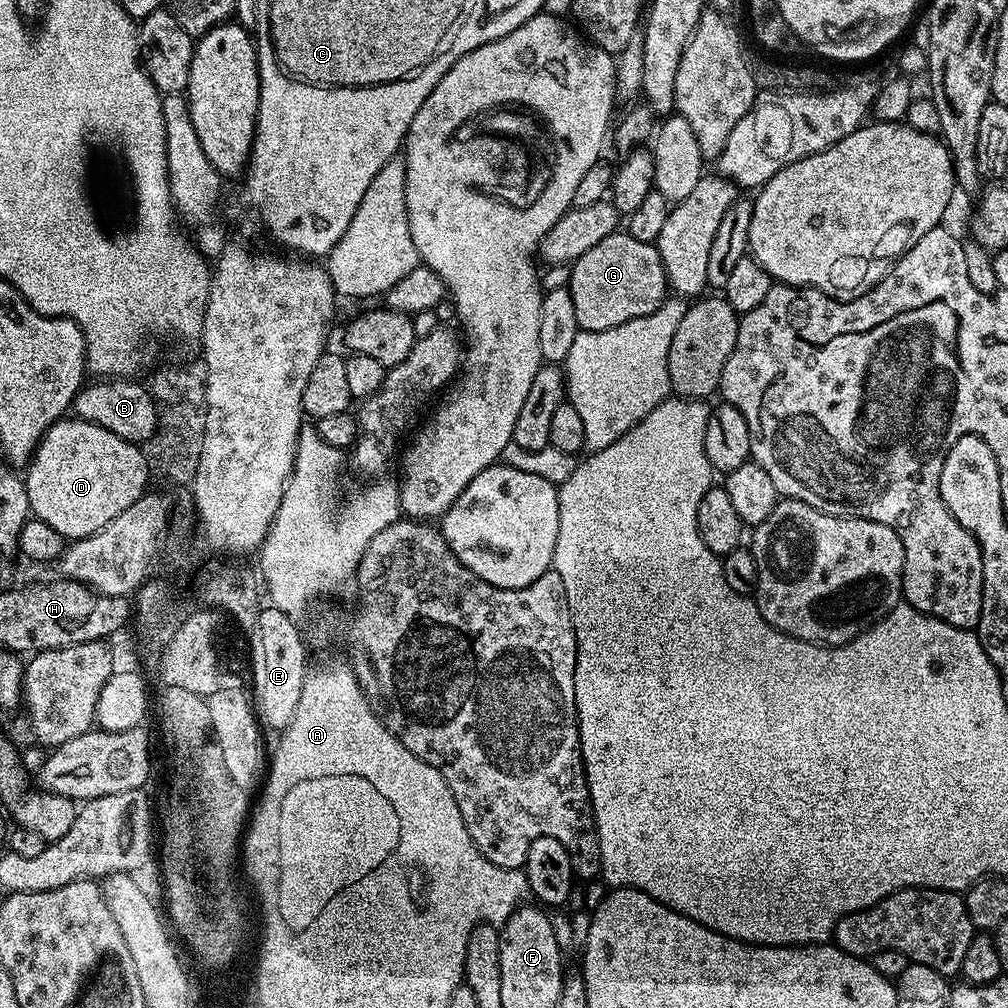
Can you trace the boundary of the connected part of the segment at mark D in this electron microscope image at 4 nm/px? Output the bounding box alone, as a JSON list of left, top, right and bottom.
[23,418,150,541]

